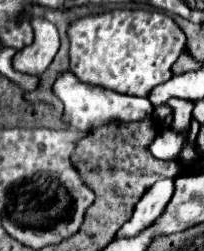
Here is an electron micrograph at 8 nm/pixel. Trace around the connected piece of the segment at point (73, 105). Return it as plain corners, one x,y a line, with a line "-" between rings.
72,72
62,73
54,82
52,90
64,102
63,120
71,124
75,130
83,130
83,132
91,132
109,122
143,120
153,114
153,104
147,98
119,94
109,88
81,82

